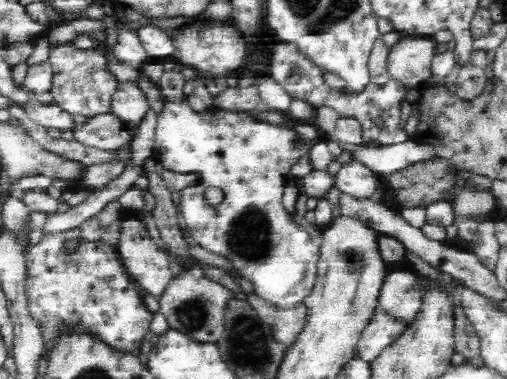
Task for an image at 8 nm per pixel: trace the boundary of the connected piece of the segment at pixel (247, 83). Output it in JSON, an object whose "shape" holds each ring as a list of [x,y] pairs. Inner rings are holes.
{"shape":[[[251,73],[238,78],[237,87],[247,89],[247,87],[256,87],[259,92],[259,97],[265,105],[269,106],[271,111],[280,111],[285,115],[289,111],[292,99],[287,95],[287,92],[276,81],[273,81],[268,75],[255,76]]]}

